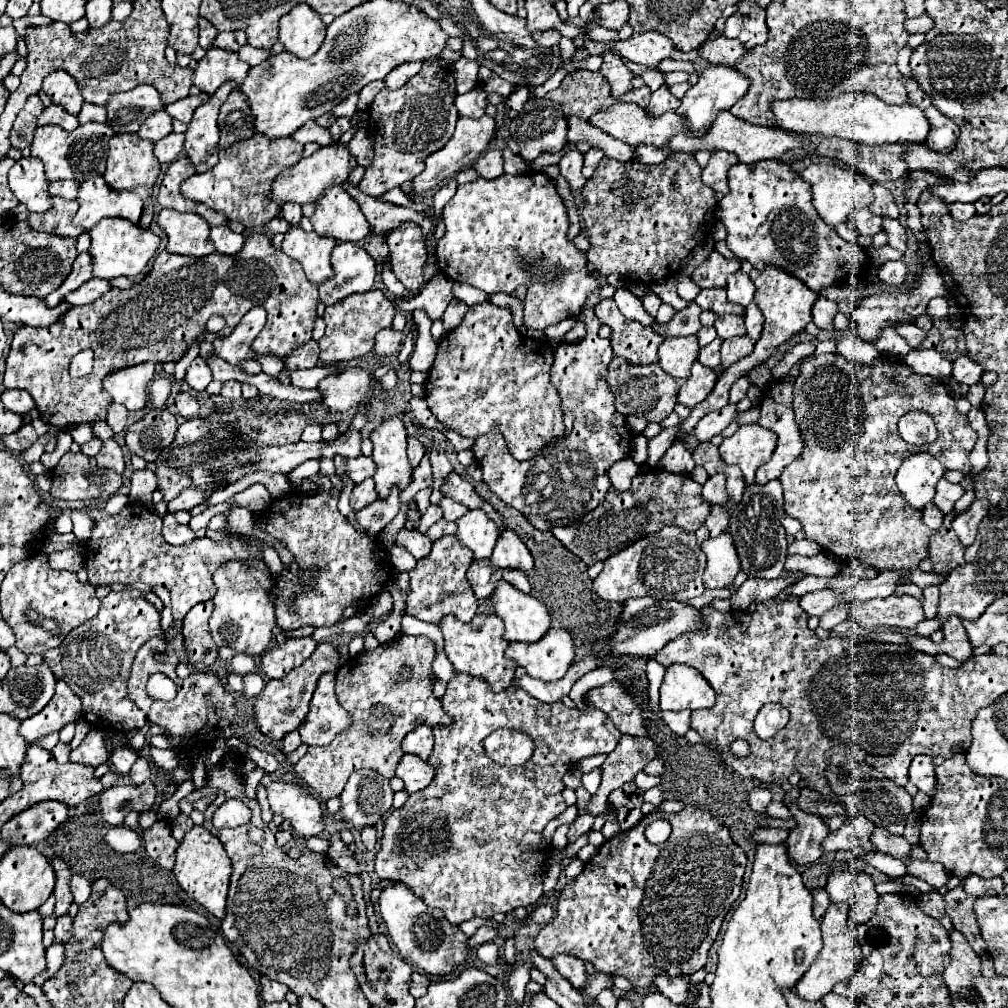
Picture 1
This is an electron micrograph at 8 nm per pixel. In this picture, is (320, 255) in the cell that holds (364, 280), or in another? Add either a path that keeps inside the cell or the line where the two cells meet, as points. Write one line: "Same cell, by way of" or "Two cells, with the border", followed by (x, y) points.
Two cells, with the border (319, 286), (332, 279), (335, 275), (331, 264), (331, 254), (337, 242)

